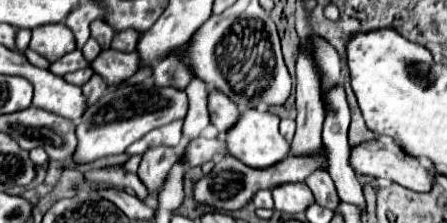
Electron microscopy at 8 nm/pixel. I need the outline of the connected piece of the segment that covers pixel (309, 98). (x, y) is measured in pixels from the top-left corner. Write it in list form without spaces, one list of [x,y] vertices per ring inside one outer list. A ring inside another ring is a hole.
[[[299,54],[297,60],[297,78],[295,78],[295,96],[297,96],[297,132],[291,140],[293,156],[313,156],[323,150],[321,124],[325,120],[325,110],[321,102],[319,80],[311,56]]]

